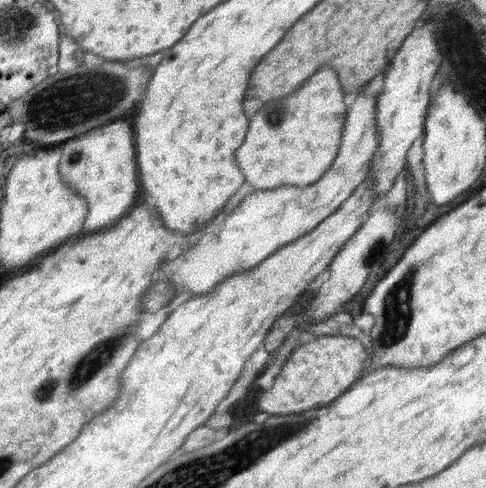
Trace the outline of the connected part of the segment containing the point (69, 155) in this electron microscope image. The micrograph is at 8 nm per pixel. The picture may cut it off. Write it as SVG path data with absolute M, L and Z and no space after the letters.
M116 119L100 130L89 130L68 142L61 142L62 161L60 172L65 183L74 187L89 204L84 232L102 230L114 225L136 204L136 159L132 126L124 119Z

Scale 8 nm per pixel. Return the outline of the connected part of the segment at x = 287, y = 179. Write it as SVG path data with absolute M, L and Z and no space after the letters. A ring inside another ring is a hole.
M324 65L304 81L302 86L286 98L274 99L258 109L252 118L252 130L248 130L248 142L238 148L235 157L250 186L258 191L280 186L314 185L335 162L338 146L342 145L343 129L347 120L347 106L344 104L345 92L338 74L331 66Z

